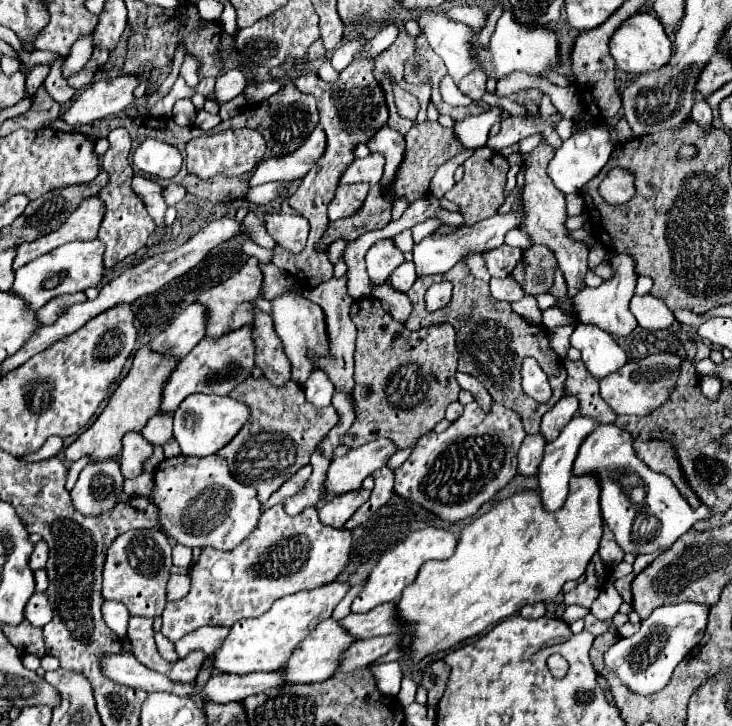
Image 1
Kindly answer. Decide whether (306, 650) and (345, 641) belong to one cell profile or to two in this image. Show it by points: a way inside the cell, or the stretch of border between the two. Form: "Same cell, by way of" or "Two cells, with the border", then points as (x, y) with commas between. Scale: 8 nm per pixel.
Same cell, by way of (326, 647)

